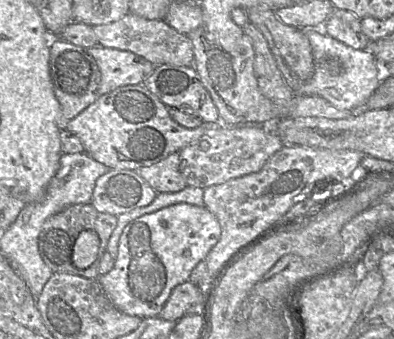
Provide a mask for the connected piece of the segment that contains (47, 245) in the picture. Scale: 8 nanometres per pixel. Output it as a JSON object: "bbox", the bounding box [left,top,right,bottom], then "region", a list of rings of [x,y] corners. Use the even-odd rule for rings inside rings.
{"bbox":[38,202,116,279],"region":[[[91,202],[70,205],[50,216],[43,223],[38,237],[40,255],[53,273],[70,273],[88,279],[97,279],[99,277],[99,260],[107,251],[109,238],[116,225],[116,215],[99,212]],[[83,230],[95,231],[99,236],[100,245],[95,262],[86,269],[79,269],[72,262],[72,250],[79,233]]]}

